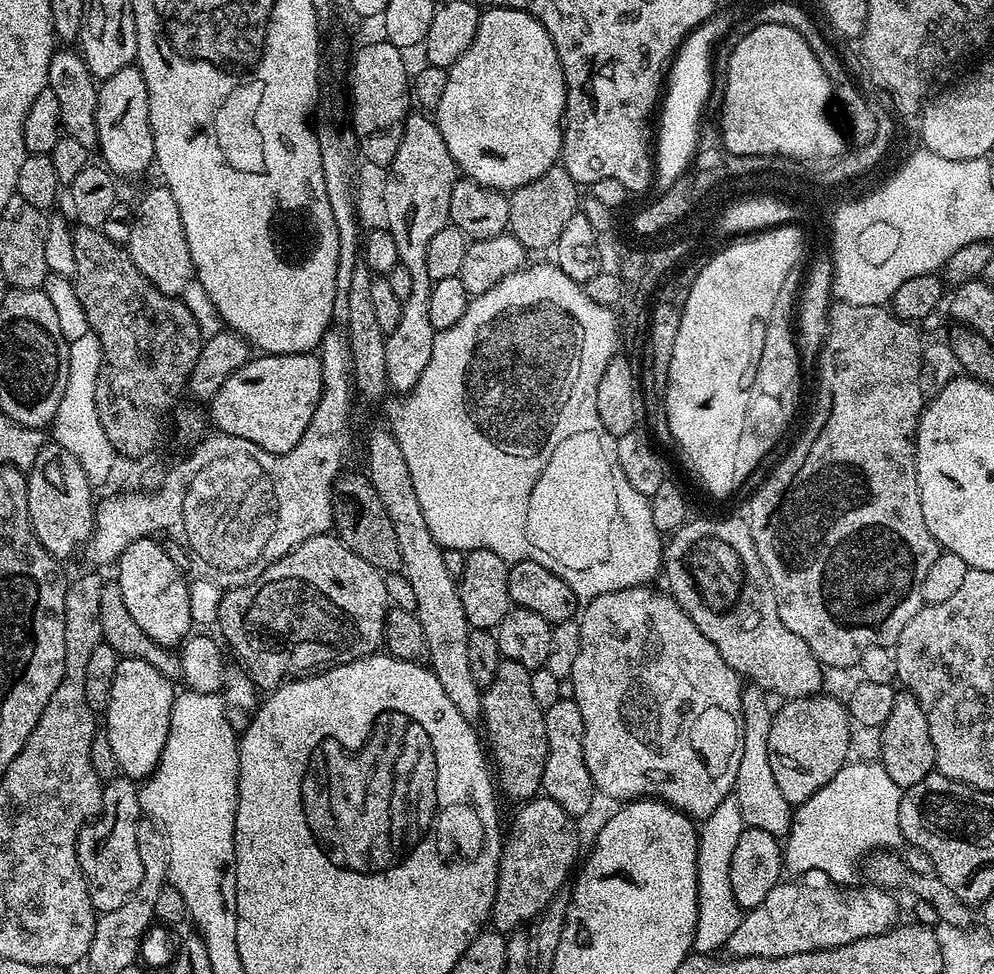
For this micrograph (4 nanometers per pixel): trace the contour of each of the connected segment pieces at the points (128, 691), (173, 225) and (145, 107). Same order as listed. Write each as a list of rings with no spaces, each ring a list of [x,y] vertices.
[[[141,660],[119,661],[112,693],[108,696],[108,744],[123,775],[133,782],[147,781],[160,765],[160,757],[172,731],[173,681]]]
[[[166,186],[159,187],[150,189],[141,198],[140,205],[135,205],[126,247],[138,270],[142,270],[142,274],[146,274],[146,278],[150,278],[150,282],[158,286],[158,290],[162,290],[167,296],[180,296],[187,284],[194,279],[194,269],[178,202],[174,202],[174,194],[170,194]]]
[[[129,66],[110,74],[99,85],[96,93],[96,143],[104,155],[103,163],[117,177],[136,176],[154,164],[156,151],[150,126],[150,102],[146,78],[139,67]]]

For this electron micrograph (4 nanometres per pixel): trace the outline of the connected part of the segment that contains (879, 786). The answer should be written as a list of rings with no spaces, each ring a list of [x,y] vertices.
[[[880,762],[852,763],[845,763],[843,770],[830,783],[822,786],[822,790],[818,790],[807,802],[795,809],[796,821],[793,822],[792,833],[788,836],[788,849],[785,847],[782,852],[789,873],[822,870],[831,880],[844,886],[855,874],[856,859],[860,855],[863,857],[873,850],[892,850],[897,847],[896,843],[901,843],[898,810],[902,789],[891,780]]]

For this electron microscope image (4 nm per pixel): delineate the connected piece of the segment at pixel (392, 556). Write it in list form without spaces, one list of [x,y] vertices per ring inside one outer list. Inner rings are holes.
[[[367,475],[337,476],[332,493],[332,510],[334,528],[339,540],[351,552],[358,554],[358,558],[370,562],[370,566],[374,566],[382,574],[396,574],[403,569],[402,552],[399,549],[394,525]]]

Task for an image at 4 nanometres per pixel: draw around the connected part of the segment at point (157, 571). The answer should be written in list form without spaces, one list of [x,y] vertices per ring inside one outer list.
[[[137,538],[120,553],[120,577],[118,583],[122,590],[122,598],[126,598],[126,610],[130,610],[130,618],[146,630],[154,642],[165,646],[176,646],[181,643],[193,631],[194,621],[191,616],[190,598],[188,597],[189,581],[184,580],[181,565],[176,564],[170,558],[167,547],[162,543],[155,544],[152,538]]]

